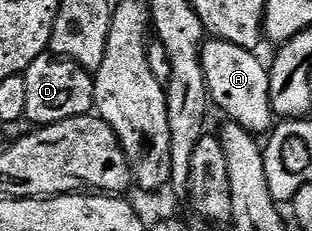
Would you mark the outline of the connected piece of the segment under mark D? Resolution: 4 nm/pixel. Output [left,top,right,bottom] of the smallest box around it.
[23,53,95,127]

